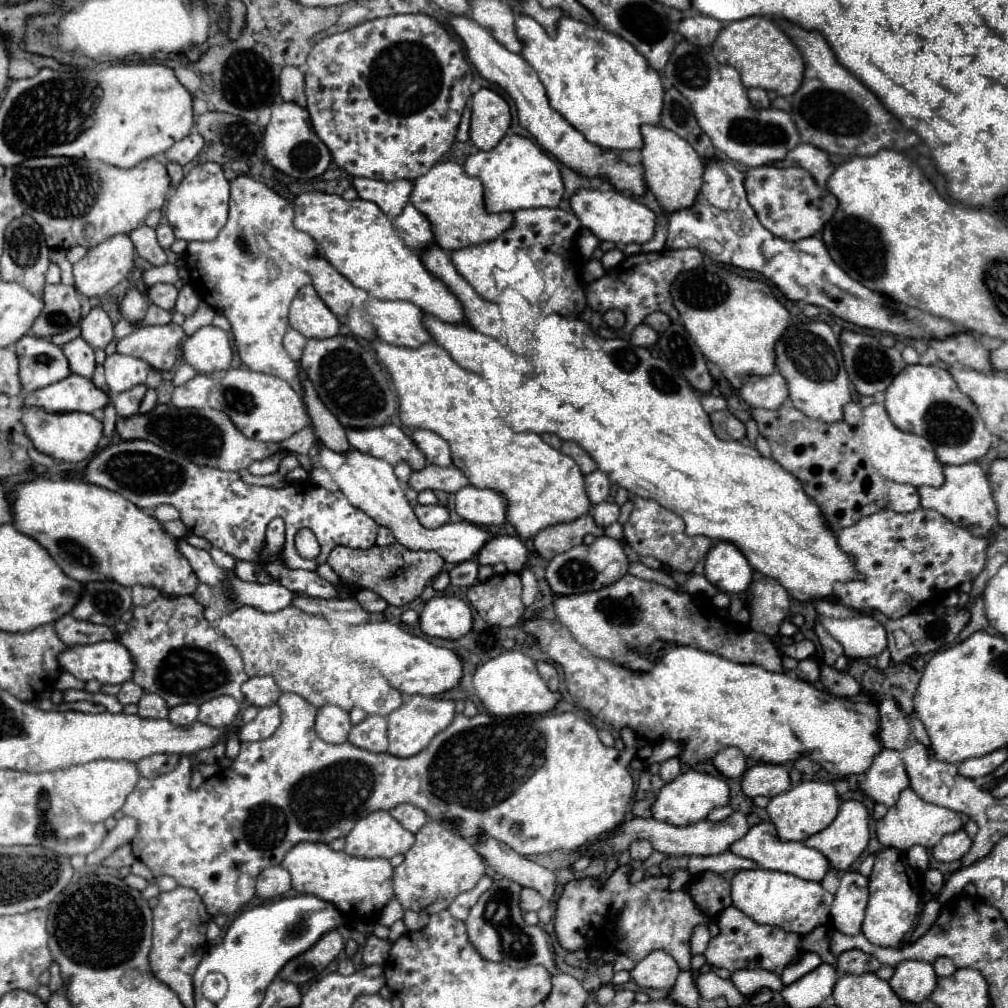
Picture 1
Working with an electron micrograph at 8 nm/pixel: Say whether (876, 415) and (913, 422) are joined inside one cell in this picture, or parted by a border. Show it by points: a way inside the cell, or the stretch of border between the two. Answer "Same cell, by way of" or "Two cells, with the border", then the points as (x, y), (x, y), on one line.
Two cells, with the border (882, 401), (892, 422), (900, 430), (927, 438), (928, 442), (933, 446), (938, 462), (941, 462), (943, 465)

